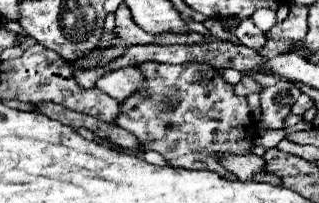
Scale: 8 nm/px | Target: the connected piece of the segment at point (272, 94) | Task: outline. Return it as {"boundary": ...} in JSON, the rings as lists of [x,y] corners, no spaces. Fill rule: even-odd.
{"boundary":[[[278,82],[276,86],[262,88],[260,102],[262,102],[262,128],[282,128],[282,120],[290,114],[290,108],[300,96],[300,88],[294,82]]]}

